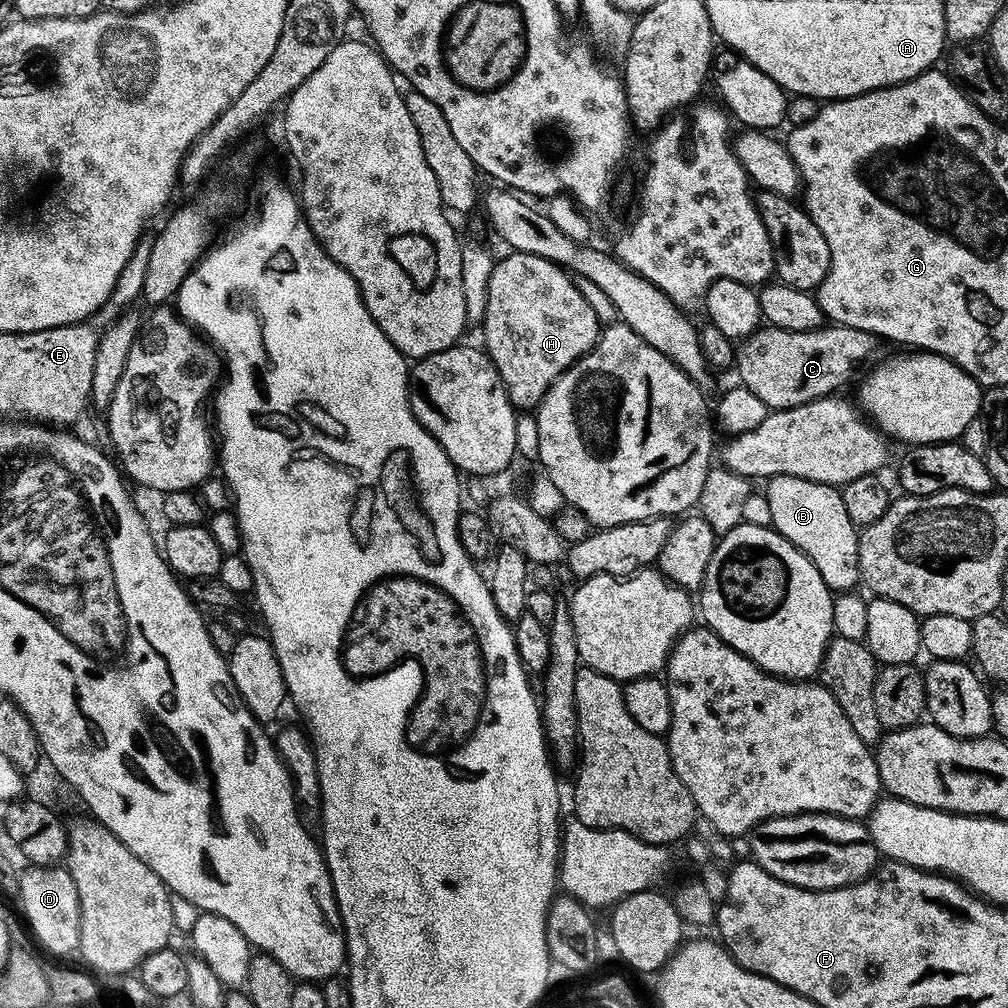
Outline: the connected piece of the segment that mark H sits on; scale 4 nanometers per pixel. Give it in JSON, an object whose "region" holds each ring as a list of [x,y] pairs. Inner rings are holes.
{"region":[[[509,251],[507,255],[497,264],[495,261],[488,273],[488,297],[482,321],[482,348],[494,362],[512,405],[520,410],[532,410],[548,393],[552,383],[574,361],[595,348],[602,325],[590,303],[586,302],[586,298],[579,292],[575,279],[560,265],[546,258],[538,258],[538,254]]]}

